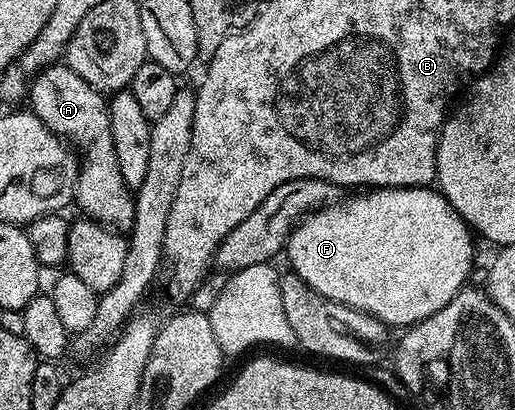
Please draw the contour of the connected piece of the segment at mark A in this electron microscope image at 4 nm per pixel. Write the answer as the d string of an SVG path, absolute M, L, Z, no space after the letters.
M56 62L35 73L29 84L30 100L30 111L41 118L41 122L45 122L53 134L63 137L68 145L81 153L74 199L74 203L79 204L83 211L80 213L88 220L96 220L116 230L130 229L135 218L135 198L118 168L113 135L110 134L108 97L89 86L89 82L85 82L85 78L81 78L81 74L74 72L67 63Z

